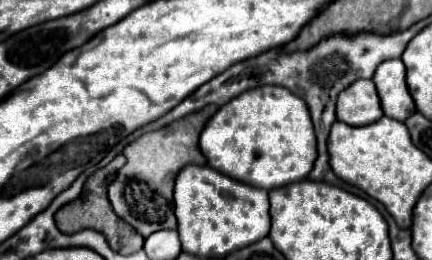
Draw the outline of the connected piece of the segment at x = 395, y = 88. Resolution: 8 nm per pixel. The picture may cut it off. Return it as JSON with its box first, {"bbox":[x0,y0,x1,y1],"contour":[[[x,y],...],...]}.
{"bbox":[372,60,416,122],"contour":[[[386,60],[382,62],[376,72],[372,82],[376,84],[382,110],[386,116],[404,122],[408,116],[416,112],[414,100],[408,92],[406,80],[404,80],[404,62],[402,60]]]}

